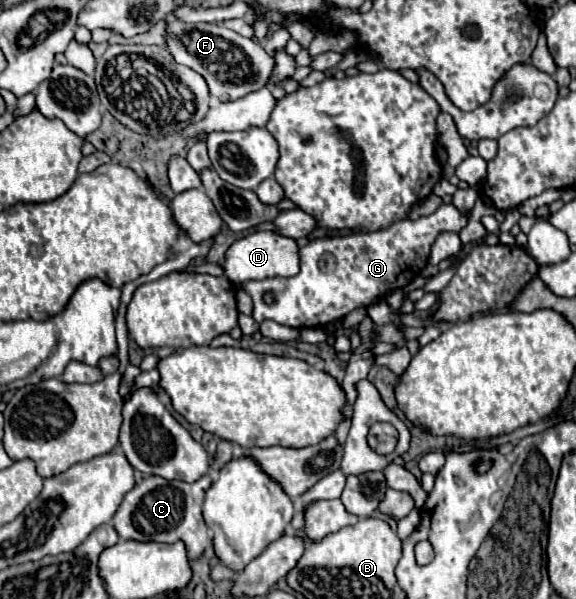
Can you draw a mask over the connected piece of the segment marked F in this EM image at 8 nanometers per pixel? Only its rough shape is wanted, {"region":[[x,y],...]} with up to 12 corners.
{"region":[[165,20],[175,62],[221,102],[263,88],[275,64],[219,24]]}

